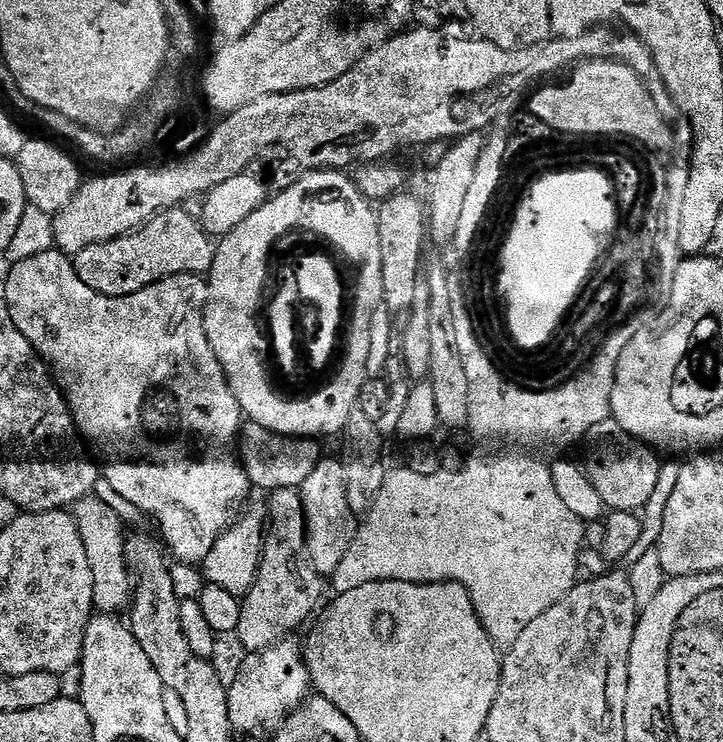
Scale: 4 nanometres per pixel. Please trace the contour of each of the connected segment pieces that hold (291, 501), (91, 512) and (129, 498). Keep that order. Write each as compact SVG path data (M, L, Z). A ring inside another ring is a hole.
M279 488L271 493L269 504L266 504L266 531L264 534L264 551L260 557L260 569L256 580L247 596L243 597L241 621L234 635L242 642L248 654L265 652L278 642L289 639L295 628L300 628L312 616L312 611L320 604L320 577L312 568L306 555L306 537L304 534L304 507L299 491L294 488Z
M98 498L81 500L74 508L76 526L86 548L86 558L90 558L90 570L94 570L96 587L95 611L100 614L120 614L129 607L132 593L132 576L124 559L126 528L120 523L118 514Z
M55 250L38 254L38 258L26 258L26 262L18 262L7 270L8 285L5 286L2 296L8 301L10 318L14 318L14 326L18 326L22 334L26 334L26 338L34 345L36 353L47 363L56 383L60 385L60 391L64 393L64 399L68 402L72 420L76 423L77 432L93 449L96 447L104 455L103 479L108 480L113 490L122 494L122 498L126 498L126 502L134 502L134 506L138 506L141 514L147 519L149 516L160 527L160 536L165 544L163 547L169 553L172 551L184 564L201 565L210 554L210 550L215 548L221 534L232 527L238 513L245 507L244 499L247 498L248 492L250 493L244 465L233 455L234 445L242 427L240 403L230 390L226 374L210 346L210 338L206 338L204 306L208 303L207 279L200 274L183 272L159 280L148 288L138 290L132 296L103 296L90 290L90 286L86 286L86 282L78 278L75 263L64 253Z

